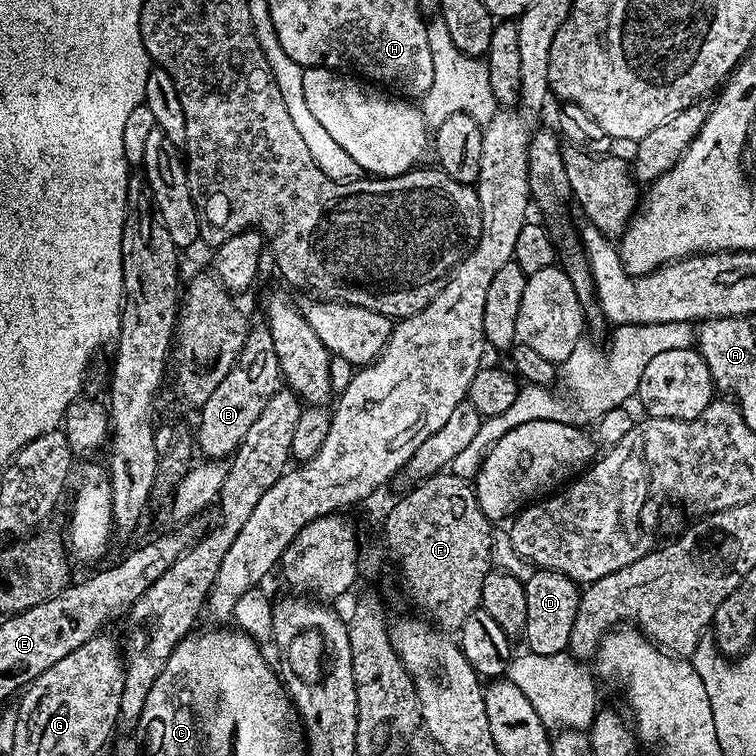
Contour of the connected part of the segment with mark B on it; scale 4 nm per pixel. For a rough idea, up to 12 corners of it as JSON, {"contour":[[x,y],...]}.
{"contour":[[263,317],[198,416],[196,446],[231,457],[282,384]]}

